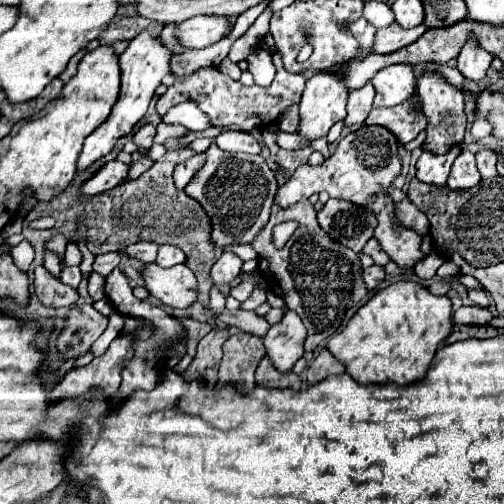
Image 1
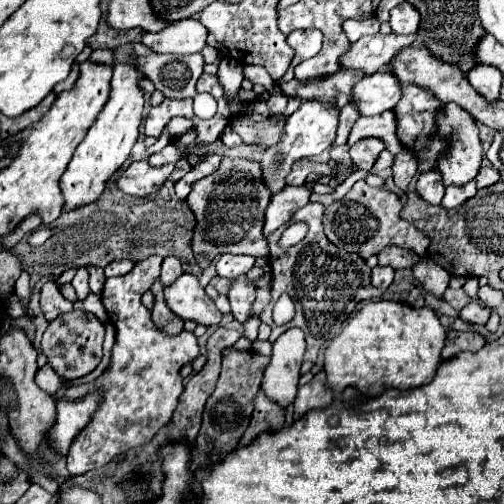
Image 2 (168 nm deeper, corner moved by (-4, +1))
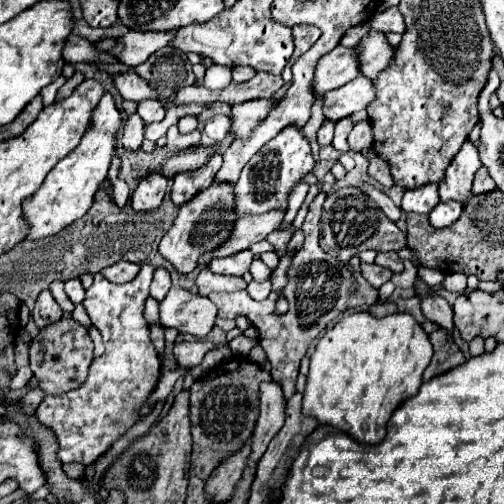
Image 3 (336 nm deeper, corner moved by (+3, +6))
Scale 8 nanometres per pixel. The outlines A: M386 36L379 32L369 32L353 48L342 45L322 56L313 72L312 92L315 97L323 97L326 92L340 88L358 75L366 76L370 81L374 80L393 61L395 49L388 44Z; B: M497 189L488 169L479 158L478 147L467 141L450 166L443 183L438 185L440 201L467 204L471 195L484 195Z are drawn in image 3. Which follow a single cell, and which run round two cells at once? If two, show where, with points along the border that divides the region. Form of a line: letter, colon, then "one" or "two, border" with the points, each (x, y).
A: two, border (353, 48), (356, 53), (356, 64), (360, 74)
B: two, border (482, 164), (473, 176), (470, 187), (471, 194)

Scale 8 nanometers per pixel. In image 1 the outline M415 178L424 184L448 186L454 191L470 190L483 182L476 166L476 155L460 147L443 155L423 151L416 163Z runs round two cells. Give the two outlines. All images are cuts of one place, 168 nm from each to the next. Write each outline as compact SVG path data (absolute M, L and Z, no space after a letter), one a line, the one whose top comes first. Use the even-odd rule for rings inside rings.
M454 147L449 153L443 155L423 151L416 163L415 178L430 186L439 188L446 186L453 162L460 151L460 147Z
M461 150L453 162L446 186L454 191L463 191L470 190L482 182L483 179L476 166L476 155L469 150Z

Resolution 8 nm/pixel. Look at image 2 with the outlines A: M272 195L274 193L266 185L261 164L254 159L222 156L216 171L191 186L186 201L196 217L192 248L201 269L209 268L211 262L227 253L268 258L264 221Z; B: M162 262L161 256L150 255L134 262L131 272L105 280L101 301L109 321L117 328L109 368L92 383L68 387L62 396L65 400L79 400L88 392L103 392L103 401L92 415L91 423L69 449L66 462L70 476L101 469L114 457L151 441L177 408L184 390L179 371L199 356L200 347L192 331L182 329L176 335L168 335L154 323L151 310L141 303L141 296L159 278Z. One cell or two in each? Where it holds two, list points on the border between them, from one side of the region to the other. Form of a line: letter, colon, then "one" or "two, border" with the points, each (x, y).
A: one
B: one

